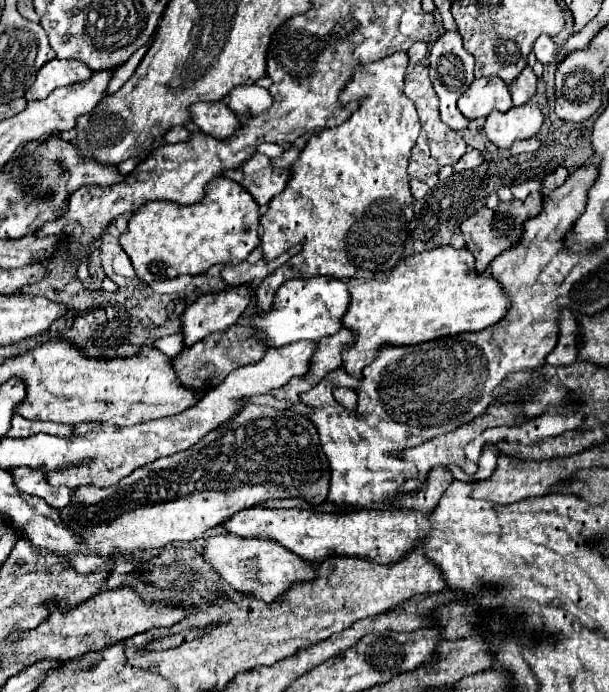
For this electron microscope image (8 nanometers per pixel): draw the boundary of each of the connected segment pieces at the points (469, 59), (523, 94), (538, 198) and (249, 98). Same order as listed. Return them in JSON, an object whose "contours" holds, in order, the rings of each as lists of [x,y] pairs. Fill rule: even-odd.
{"contours":[[[[445,32],[437,42],[433,42],[431,46],[431,54],[429,54],[429,74],[431,74],[431,82],[433,88],[439,96],[439,112],[441,112],[441,120],[455,128],[455,130],[465,130],[469,126],[469,120],[465,120],[465,116],[461,114],[461,110],[457,108],[457,100],[463,94],[463,90],[469,88],[469,84],[475,80],[473,76],[473,56],[463,48],[461,36],[459,32]]],[[[527,66],[525,72],[521,72],[521,78],[517,78],[515,86],[511,88],[511,96],[513,96],[513,106],[521,106],[525,104],[537,90],[537,78],[533,74],[533,70]]],[[[531,192],[525,200],[509,200],[509,202],[501,202],[497,208],[479,208],[475,214],[471,214],[463,224],[461,224],[461,232],[465,238],[465,246],[467,250],[475,256],[475,270],[479,274],[485,272],[485,268],[491,264],[491,260],[495,256],[499,256],[501,252],[513,248],[513,226],[521,226],[525,220],[537,216],[543,208],[543,196],[541,192]]],[[[253,84],[253,86],[239,86],[233,88],[229,92],[229,108],[243,116],[259,116],[263,112],[269,110],[269,106],[273,104],[273,98],[269,94],[269,90]]]]}

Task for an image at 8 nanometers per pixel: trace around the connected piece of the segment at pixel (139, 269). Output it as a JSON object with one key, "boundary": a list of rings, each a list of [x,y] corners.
{"boundary":[[[219,176],[211,182],[209,192],[199,204],[179,206],[173,202],[149,202],[129,218],[129,228],[121,234],[121,246],[131,258],[135,274],[151,284],[153,280],[169,280],[181,274],[201,274],[213,264],[239,264],[247,260],[253,248],[259,246],[259,204],[241,188],[241,184]]]}

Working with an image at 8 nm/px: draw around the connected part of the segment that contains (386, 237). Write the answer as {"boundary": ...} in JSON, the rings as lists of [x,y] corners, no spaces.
{"boundary":[[[405,52],[391,54],[367,66],[357,66],[351,82],[345,88],[345,94],[341,94],[341,102],[347,104],[351,100],[361,100],[361,106],[339,128],[321,132],[307,142],[307,148],[297,160],[297,172],[291,168],[293,176],[287,188],[269,202],[269,210],[261,216],[263,258],[277,258],[291,246],[303,244],[297,256],[301,278],[331,274],[335,278],[357,276],[369,280],[391,272],[397,266],[397,262],[403,258],[407,224],[413,220],[413,196],[409,192],[407,162],[421,130],[417,110],[403,94],[405,70]]]}

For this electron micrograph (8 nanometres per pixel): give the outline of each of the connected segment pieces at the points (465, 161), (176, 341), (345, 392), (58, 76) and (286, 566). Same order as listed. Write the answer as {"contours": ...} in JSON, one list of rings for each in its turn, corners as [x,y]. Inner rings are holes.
{"contours":[[[[469,150],[469,152],[465,152],[465,154],[459,158],[459,162],[457,162],[453,168],[455,168],[457,172],[461,172],[461,170],[467,170],[467,168],[477,168],[481,162],[483,162],[481,152],[479,152],[479,150]]],[[[173,334],[173,336],[165,336],[161,340],[157,340],[155,344],[157,350],[161,350],[165,356],[173,358],[173,356],[179,356],[179,352],[183,350],[181,348],[181,334]]],[[[335,388],[333,396],[347,410],[355,410],[357,408],[357,392],[353,388]]],[[[53,58],[37,72],[37,80],[29,88],[29,92],[25,92],[25,98],[27,100],[43,100],[55,88],[79,84],[79,82],[89,80],[91,76],[93,76],[93,70],[85,68],[85,64],[81,64],[77,60]]],[[[233,534],[211,536],[205,542],[203,554],[211,562],[211,566],[223,576],[223,580],[227,580],[239,594],[253,596],[267,604],[281,600],[289,586],[313,580],[313,568],[307,560],[299,558],[297,554],[269,538],[241,538]]]]}

